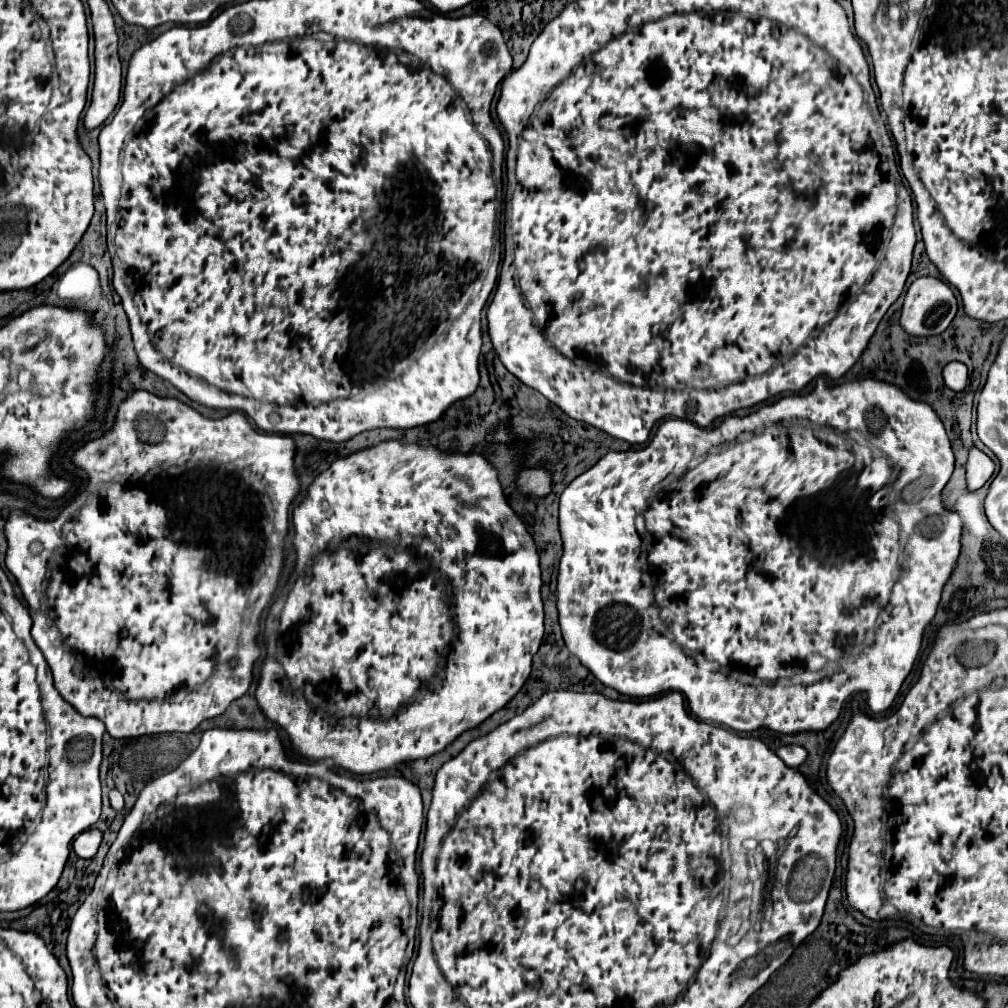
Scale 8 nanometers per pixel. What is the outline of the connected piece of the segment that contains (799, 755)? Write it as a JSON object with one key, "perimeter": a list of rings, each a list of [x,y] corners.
{"perimeter":[[[781,746],[777,750],[777,756],[791,768],[801,766],[807,760],[807,750],[803,746]]]}

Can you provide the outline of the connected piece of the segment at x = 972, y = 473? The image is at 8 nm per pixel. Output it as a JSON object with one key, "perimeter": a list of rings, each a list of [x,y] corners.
{"perimeter":[[[971,448],[967,460],[967,488],[979,490],[993,476],[993,472],[995,472],[993,460],[985,452]]]}

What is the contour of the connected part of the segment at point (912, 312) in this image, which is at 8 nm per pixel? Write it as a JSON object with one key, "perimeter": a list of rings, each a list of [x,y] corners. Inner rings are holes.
{"perimeter":[[[929,276],[917,278],[905,294],[901,326],[905,332],[909,332],[913,336],[939,336],[953,322],[955,314],[957,314],[957,298],[945,282],[941,282],[937,278],[929,278]]]}

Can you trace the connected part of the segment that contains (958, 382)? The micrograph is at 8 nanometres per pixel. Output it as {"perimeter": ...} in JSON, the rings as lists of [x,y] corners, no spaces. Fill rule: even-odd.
{"perimeter":[[[949,362],[943,370],[943,378],[953,392],[963,392],[967,388],[967,366],[961,362]]]}

